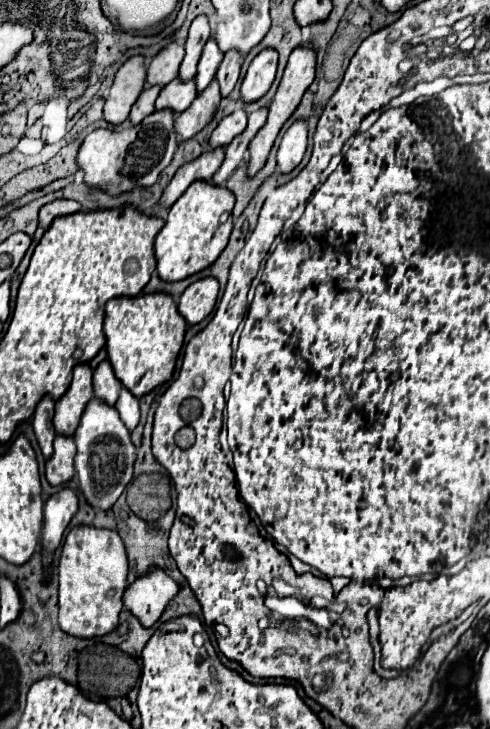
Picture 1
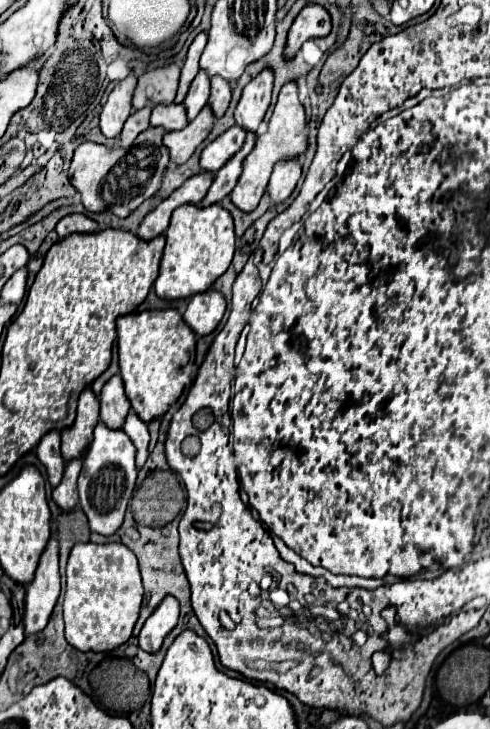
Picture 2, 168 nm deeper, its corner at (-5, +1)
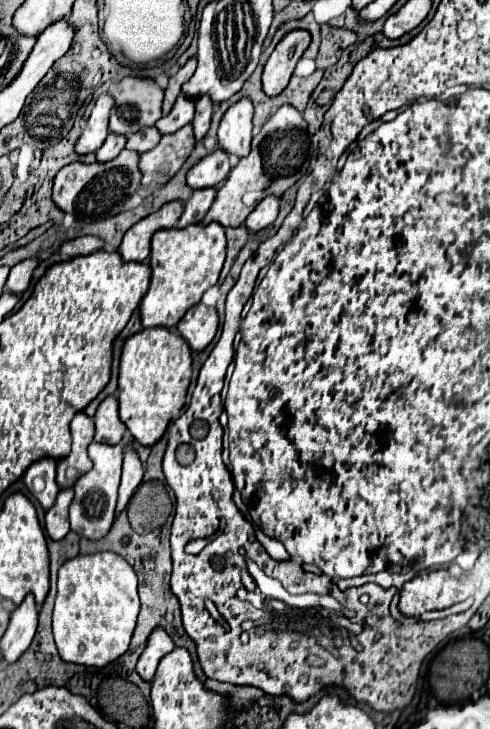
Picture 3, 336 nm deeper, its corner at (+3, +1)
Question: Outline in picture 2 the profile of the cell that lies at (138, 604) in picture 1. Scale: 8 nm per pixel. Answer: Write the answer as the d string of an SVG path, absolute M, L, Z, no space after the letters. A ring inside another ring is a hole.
M167 595L153 611L153 615L149 615L149 619L145 621L141 633L139 633L139 647L153 653L161 647L163 639L167 637L167 633L175 627L179 619L179 603L177 599L173 599L173 595Z

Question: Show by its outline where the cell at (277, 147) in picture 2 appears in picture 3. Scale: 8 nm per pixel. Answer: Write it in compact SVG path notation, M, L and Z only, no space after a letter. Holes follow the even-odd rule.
M285 105L279 111L275 111L271 119L263 125L261 133L253 137L251 153L239 159L239 163L231 169L227 181L217 189L215 201L207 211L205 219L201 221L201 225L209 225L217 221L221 227L239 227L261 199L269 195L283 197L283 193L289 187L293 185L299 187L303 179L309 175L307 161L311 153L309 149L311 139L309 133L305 131L307 131L307 121L295 107Z

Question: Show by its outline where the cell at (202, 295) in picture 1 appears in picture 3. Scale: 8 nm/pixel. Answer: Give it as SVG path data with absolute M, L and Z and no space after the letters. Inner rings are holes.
M195 305L177 325L177 333L187 341L193 351L203 351L217 333L217 311L213 307Z

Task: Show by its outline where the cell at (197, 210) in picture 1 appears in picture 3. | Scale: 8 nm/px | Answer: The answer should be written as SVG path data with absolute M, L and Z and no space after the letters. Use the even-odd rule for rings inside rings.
M217 223L207 227L189 225L185 229L161 229L151 239L151 285L139 305L143 329L173 329L187 309L195 307L203 293L219 279L225 261L225 229Z

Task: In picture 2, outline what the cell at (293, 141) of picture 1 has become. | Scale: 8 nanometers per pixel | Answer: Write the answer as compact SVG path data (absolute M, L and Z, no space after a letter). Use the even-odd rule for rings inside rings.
M281 159L281 163L277 163L269 181L269 195L273 203L285 201L291 195L301 177L301 161L303 159Z

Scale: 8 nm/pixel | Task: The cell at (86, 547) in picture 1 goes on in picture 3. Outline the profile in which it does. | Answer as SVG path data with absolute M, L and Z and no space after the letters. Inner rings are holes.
M117 553L77 555L59 569L53 635L65 663L103 669L127 653L139 615L137 575Z

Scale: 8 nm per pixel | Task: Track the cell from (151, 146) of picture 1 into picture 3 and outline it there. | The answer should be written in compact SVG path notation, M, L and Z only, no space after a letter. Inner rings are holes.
M109 135L101 149L95 153L97 163L71 163L63 167L53 181L53 203L63 211L71 213L81 223L103 221L115 217L117 211L127 203L127 199L139 189L141 171L137 167L139 155L135 151L123 149L127 139L123 135ZM119 155L119 157L117 157ZM117 157L117 159L115 159ZM109 161L109 163L107 163Z

